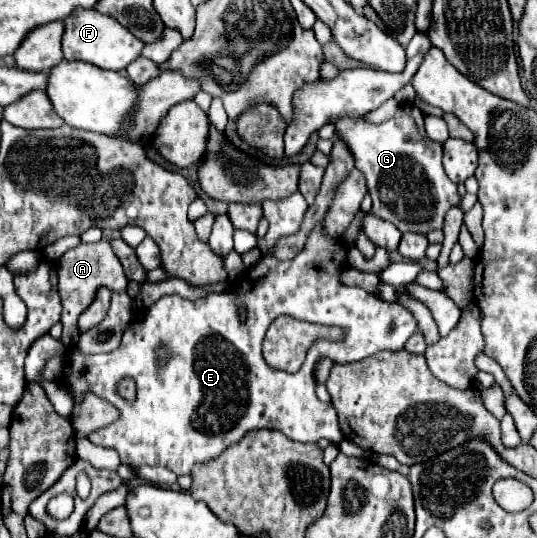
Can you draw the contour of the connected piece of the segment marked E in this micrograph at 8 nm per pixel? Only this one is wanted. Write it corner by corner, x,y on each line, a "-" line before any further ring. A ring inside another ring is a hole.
294,192
292,196
282,198
282,200
264,200
264,202
262,202
262,208
264,208
266,220
270,222
268,234
258,240
258,250
260,250
262,258
258,260
258,264
254,264
252,268
248,268
248,272
236,282
236,288
232,286
232,288
230,288
228,292
224,292
224,294
208,294
206,298
200,298
200,300
194,300
194,302
192,302
192,300
186,300
186,298
182,298
182,296
178,296
178,294
162,296
158,302
154,302
150,308
144,310
144,318
136,318
134,322
128,324
128,328
126,328
126,332
124,332
124,340
122,340
122,344
120,344
120,348
118,348
116,352
112,352
112,354
98,354
98,356
84,356
84,354
80,354
78,350
72,350
70,358
66,358
66,366
64,366
64,388
68,390
68,394
70,394
70,398
74,400
74,404
80,404
80,402
84,400
84,396
86,396
88,392
92,392
92,394
96,394
98,398
108,400
110,404
114,404
114,406
120,410
120,418
118,418
114,424
110,424
108,428
102,428
102,430
98,430
98,432
90,432
87,438
92,444
96,444
96,446
114,448
114,450
120,454
122,464
128,464
128,466
132,466
134,470
138,470
140,466
164,466
164,468
168,468
168,470
172,470
172,472
176,472
176,474
190,474
190,470
192,470
192,466
194,466
196,462
208,462
208,460
220,456
220,452
224,452
224,448
228,448
230,444
234,444
236,440
240,440
248,430
258,430
258,428
280,430
282,434
286,434
290,440
296,440
296,442
318,442
320,438
328,438
332,444
338,444
339,450
343,454
354,457
363,456
364,450
362,450
362,448
350,442
347,438
342,440
342,432
340,432
340,428
338,428
338,418
336,418
334,406
332,406
332,404
324,404
324,402
318,400
318,396
316,396
316,392
314,392
314,388
316,388
314,366
316,366
316,362
318,362
318,358
324,358
324,356
330,358
330,360
334,360
334,362
352,362
352,360
362,360
362,358
366,358
366,356
372,356
372,354
376,354
376,352
380,352
380,350
400,350
400,348
404,348
406,340
416,332
416,320
414,320
412,312
410,312
406,306
398,304
398,302
392,302
392,304
390,304
390,302
384,302
384,300
380,300
380,298
376,298
376,296
372,296
372,294
368,294
368,292
364,292
364,290
360,290
360,288
350,288
350,286
342,284
342,278
340,278
340,276
342,276
342,270
348,266
348,248
344,248
344,244
340,242
338,236
330,236
330,234
326,232
324,222
318,222
318,224
310,230
310,234
308,234
308,238
306,238
306,244
304,244
304,250
302,250
294,260
282,262
282,260
278,260
278,258
274,256
274,246
276,246
276,242
278,242
280,238
290,236
290,234
294,234
294,232
298,232
298,230
302,228
302,220
304,220
304,214
306,214
306,210
308,210
308,204
306,204
306,200
304,200
304,196
302,196
300,192
-
238,304
246,304
246,318
248,318
248,320
246,320
244,324
240,322
-
282,314
294,316
294,318
300,318
300,320
306,320
306,322
314,322
314,324
346,326
346,328
348,328
348,334
346,334
344,342
322,342
322,340
316,342
316,346
310,350
310,356
306,358
306,362
302,364
302,368
300,368
296,374
288,374
288,372
284,372
284,370
274,370
274,368
270,368
270,366
264,362
264,358
262,358
262,342
264,342
266,330
268,330
268,326
272,324
272,320
274,320
276,316
282,316
-
158,348
166,348
166,350
170,352
170,356
168,356
168,360
166,360
164,364
162,364
160,358
158,358
-
122,378
132,378
132,380
136,382
136,390
138,390
138,392
136,392
136,398
134,398
132,402
120,400
120,394
118,394
116,388
118,388
118,384
120,384

